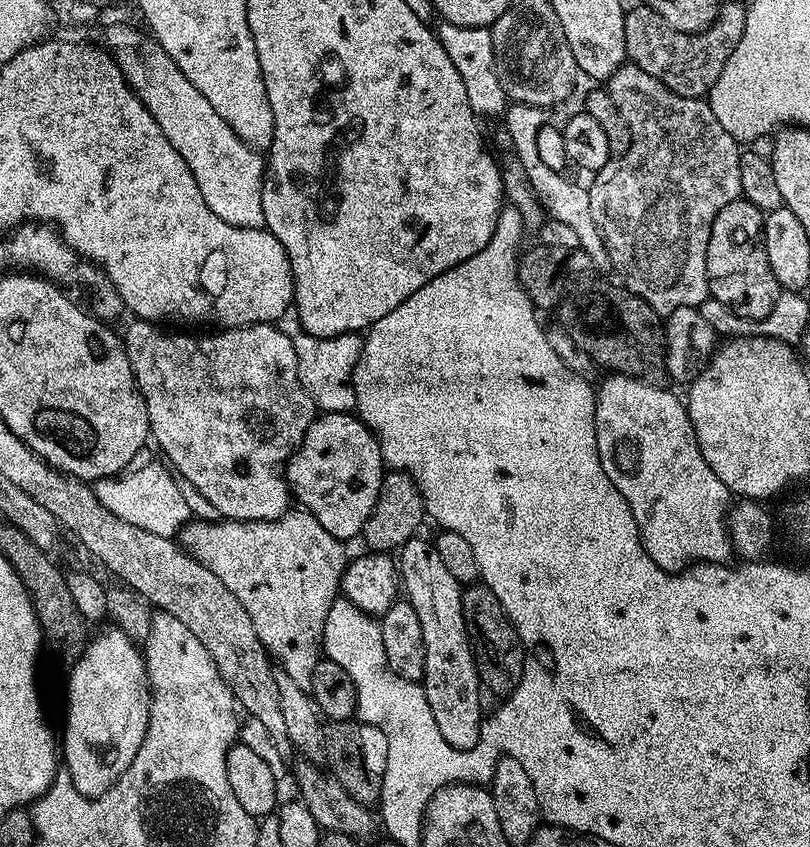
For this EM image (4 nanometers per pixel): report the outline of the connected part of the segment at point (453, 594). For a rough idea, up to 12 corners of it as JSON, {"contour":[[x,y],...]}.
{"contour":[[431,539],[398,550],[422,622],[422,690],[434,726],[480,741],[482,685],[462,585]]}

